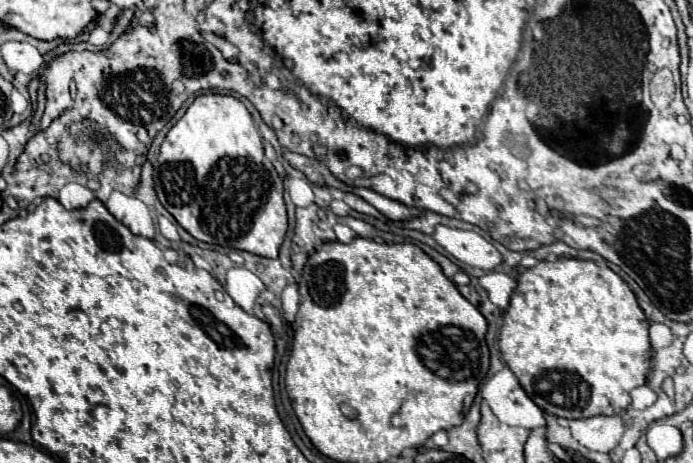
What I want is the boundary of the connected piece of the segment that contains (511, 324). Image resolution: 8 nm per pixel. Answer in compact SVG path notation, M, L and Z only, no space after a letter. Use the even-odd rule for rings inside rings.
M572 257L556 259L556 261L540 261L536 267L526 269L518 277L518 285L512 293L510 307L504 311L504 325L500 329L498 345L500 345L502 359L512 369L512 373L518 377L526 395L546 413L556 415L556 417L566 417L566 419L586 419L586 417L594 417L594 415L618 415L620 411L628 409L628 405L632 401L630 391L634 387L640 387L646 383L646 375L652 367L652 345L650 345L650 337L648 337L648 319L646 319L644 311L638 307L638 301L636 301L632 289L628 287L628 283L622 277L618 277L610 267L598 267L594 261L572 259Z

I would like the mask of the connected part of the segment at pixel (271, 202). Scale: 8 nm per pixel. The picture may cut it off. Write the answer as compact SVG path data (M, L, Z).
M216 93L196 97L162 143L158 163L154 165L154 183L160 203L194 239L268 259L278 257L278 249L288 231L282 179L264 155L262 139L250 111L236 97Z

